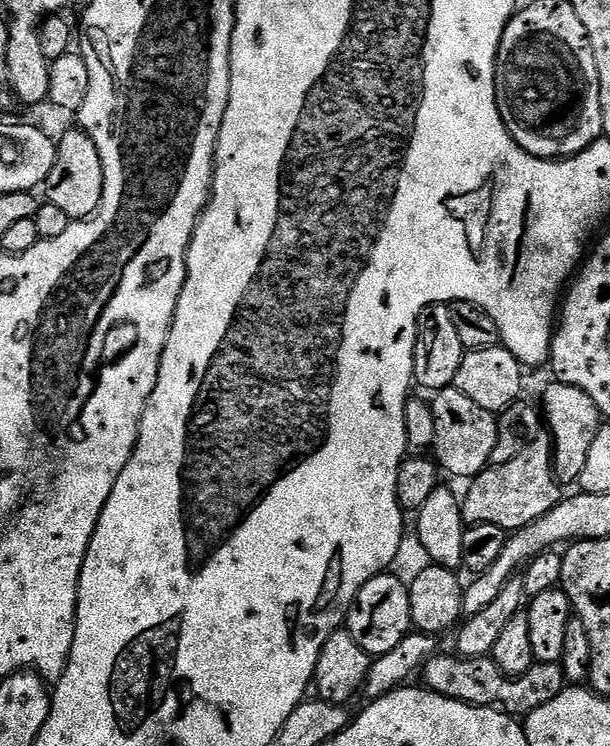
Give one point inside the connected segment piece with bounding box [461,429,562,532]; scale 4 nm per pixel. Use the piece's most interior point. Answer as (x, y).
(511, 495)

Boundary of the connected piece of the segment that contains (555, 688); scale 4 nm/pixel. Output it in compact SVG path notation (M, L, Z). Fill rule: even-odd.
M437 654L429 658L423 666L423 683L431 691L442 694L446 698L454 698L458 702L473 704L479 708L499 708L509 716L526 718L538 706L550 702L550 698L558 698L558 694L566 686L564 671L559 664L533 664L526 674L521 676L503 676L498 666L488 656L461 656Z

